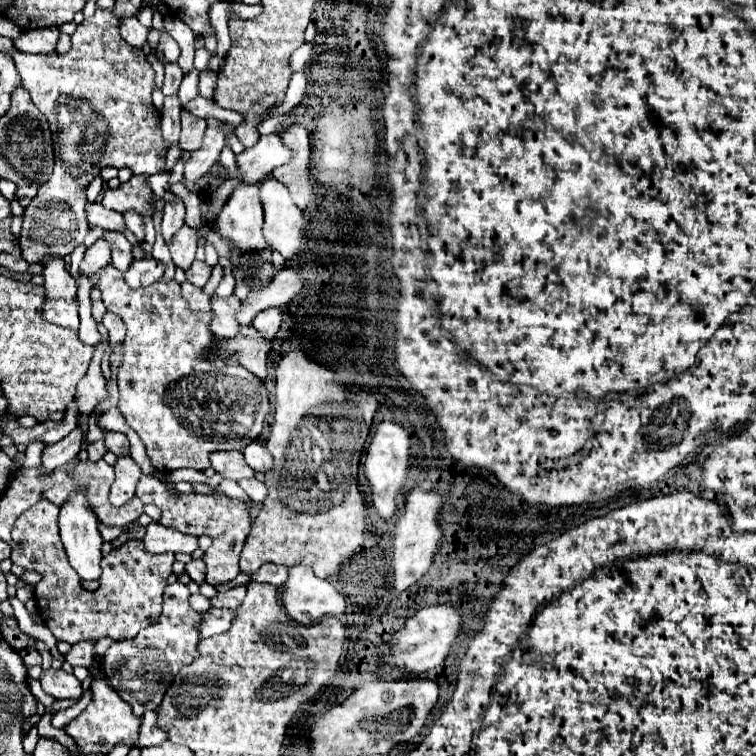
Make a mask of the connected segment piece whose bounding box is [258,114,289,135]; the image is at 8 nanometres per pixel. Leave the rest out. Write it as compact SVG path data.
M283 114L274 118L267 118L264 120L260 127L258 127L261 135L273 133L274 131L280 131L284 121L287 119L289 114Z

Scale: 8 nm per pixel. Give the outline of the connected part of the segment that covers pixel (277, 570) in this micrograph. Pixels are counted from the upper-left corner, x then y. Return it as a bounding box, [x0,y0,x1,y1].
[250,563,288,587]

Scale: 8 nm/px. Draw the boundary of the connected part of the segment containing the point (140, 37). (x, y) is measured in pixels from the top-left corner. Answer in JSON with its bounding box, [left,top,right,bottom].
[120,19,148,47]

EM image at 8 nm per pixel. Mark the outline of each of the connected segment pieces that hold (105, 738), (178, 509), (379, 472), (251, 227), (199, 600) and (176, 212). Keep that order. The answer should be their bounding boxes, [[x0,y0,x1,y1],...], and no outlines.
[[64,679,142,753],[136,475,250,585],[364,421,412,521],[216,181,266,255],[190,593,212,613],[162,199,184,243]]

